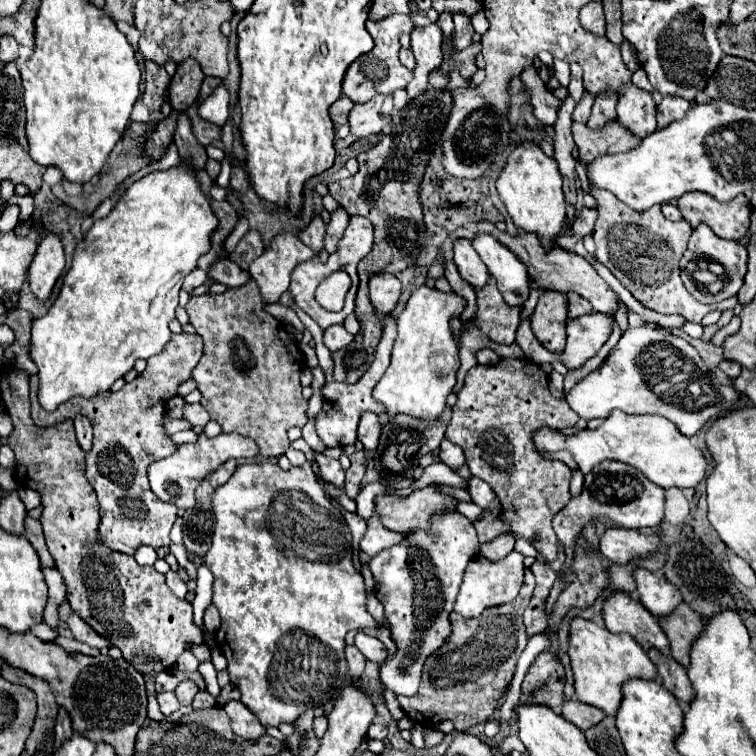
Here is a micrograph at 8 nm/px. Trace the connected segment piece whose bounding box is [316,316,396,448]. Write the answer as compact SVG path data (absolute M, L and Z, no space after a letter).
M386 316L386 320L384 320L384 334L382 334L382 340L380 340L380 344L376 348L374 362L368 368L368 372L356 384L352 384L352 386L350 384L342 384L342 382L326 382L322 386L324 406L318 412L318 416L316 416L316 432L322 438L322 442L326 444L326 448L354 444L356 442L356 426L358 426L358 420L360 420L362 412L372 410L376 414L382 414L386 410L380 402L376 402L372 398L372 390L378 384L378 380L384 376L384 372L386 372L386 368L390 364L390 352L392 352L394 338L396 338L396 320L392 320L392 318Z

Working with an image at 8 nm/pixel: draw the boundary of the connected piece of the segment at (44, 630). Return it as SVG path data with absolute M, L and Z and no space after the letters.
M40 622L36 628L30 628L30 632L32 632L34 636L38 636L40 640L44 640L44 642L50 642L50 640L54 640L54 638L58 636L58 632L52 630L50 626L46 626L44 622Z

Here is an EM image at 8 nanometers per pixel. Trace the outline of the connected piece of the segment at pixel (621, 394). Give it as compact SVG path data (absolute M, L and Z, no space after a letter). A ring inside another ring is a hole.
M650 324L628 328L602 366L574 384L566 402L584 420L606 418L616 408L626 414L660 414L672 420L684 436L694 436L710 418L718 418L732 410L738 400L738 392L728 388L728 394L724 394L724 386L716 382L716 376L710 370L708 374L702 372L700 376L694 376L696 380L688 380L688 352L698 352L688 348L692 346L684 338L666 328ZM688 382L700 382L706 398L688 398Z

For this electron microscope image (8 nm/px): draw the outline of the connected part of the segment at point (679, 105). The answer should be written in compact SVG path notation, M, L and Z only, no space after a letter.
M664 96L658 104L658 128L668 126L672 120L680 120L690 106L692 102L684 100L682 96Z

